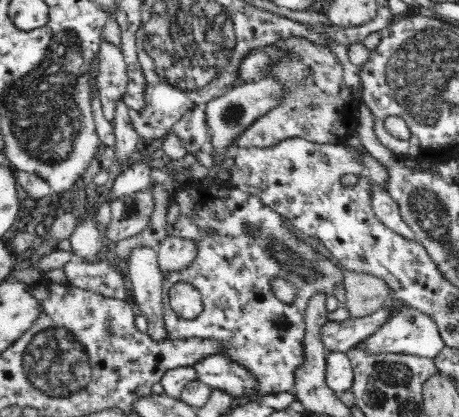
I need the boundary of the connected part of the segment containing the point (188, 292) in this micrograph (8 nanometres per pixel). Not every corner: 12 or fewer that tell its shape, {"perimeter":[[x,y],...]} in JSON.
{"perimeter":[[178,281],[168,293],[172,311],[193,320],[202,313],[201,294]]}

